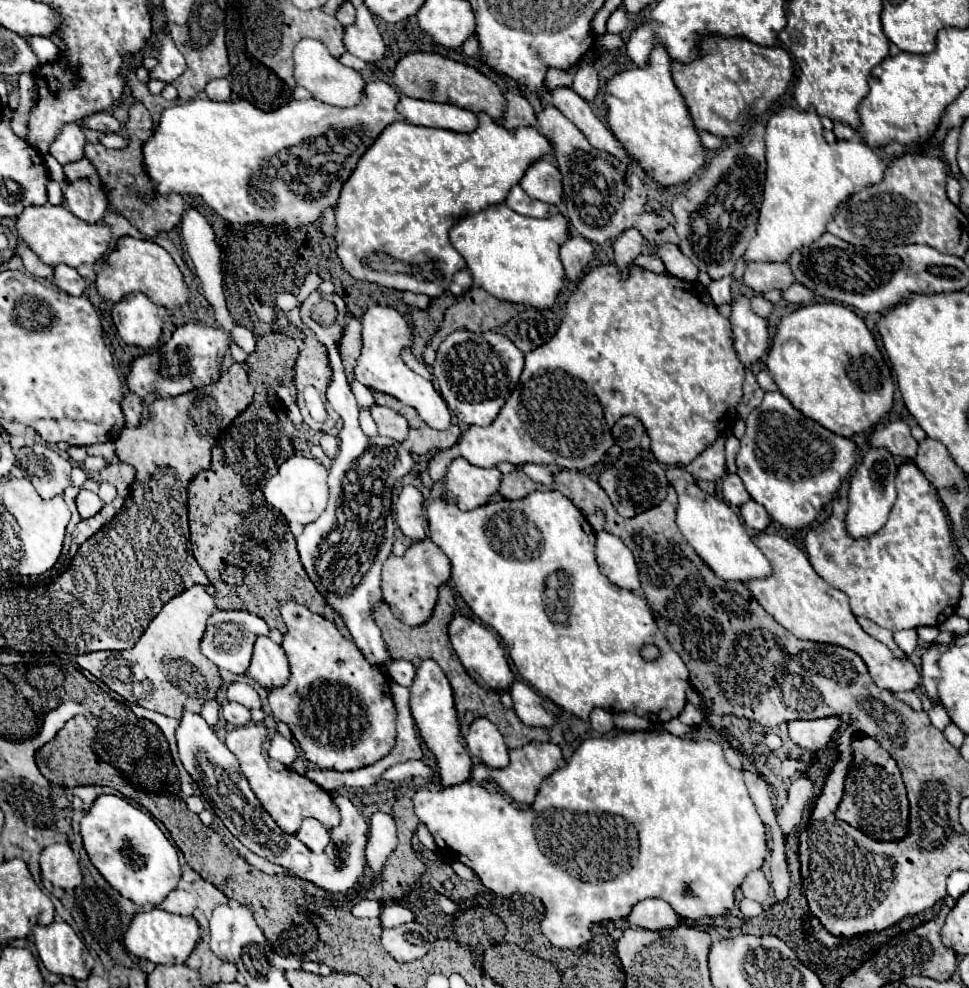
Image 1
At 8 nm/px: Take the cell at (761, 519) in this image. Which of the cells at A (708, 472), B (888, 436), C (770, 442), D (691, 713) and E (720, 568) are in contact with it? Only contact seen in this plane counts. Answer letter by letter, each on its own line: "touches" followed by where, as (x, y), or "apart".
A: apart
B: apart
C: touches (763, 508)
D: apart
E: touches (744, 524)

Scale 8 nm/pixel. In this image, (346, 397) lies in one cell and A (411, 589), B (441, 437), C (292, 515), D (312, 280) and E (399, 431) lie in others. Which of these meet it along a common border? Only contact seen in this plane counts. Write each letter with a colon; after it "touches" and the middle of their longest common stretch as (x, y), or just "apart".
A: touches (380, 577)
B: touches (407, 450)
C: touches (324, 508)
D: touches (308, 296)
E: touches (389, 437)

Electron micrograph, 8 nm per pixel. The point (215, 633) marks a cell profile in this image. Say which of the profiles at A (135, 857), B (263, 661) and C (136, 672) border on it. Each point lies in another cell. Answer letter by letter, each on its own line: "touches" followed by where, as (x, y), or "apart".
A: apart
B: touches (252, 649)
C: touches (200, 640)

